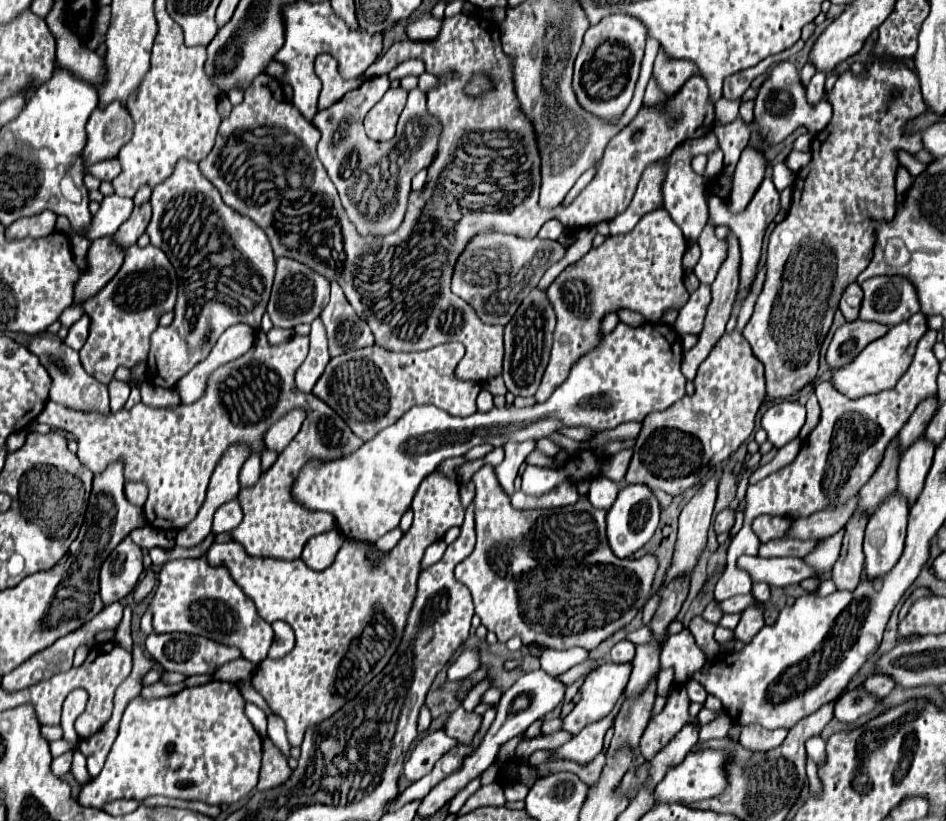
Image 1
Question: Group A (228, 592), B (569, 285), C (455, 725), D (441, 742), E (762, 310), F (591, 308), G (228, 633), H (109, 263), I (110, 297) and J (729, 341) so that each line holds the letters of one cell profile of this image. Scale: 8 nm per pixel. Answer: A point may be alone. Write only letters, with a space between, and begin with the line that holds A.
A G
B F
C
D
E
H
I
J

